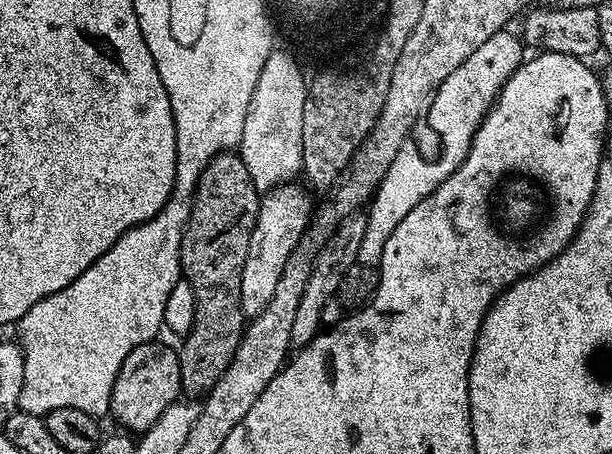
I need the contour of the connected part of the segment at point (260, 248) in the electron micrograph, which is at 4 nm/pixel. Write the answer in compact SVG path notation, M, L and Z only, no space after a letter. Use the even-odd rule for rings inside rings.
M291 180L277 186L275 190L265 191L258 203L256 224L252 228L248 256L244 260L244 272L240 276L242 313L247 319L254 318L264 308L264 304L272 300L276 292L276 280L280 280L280 272L284 272L288 256L298 247L298 242L306 233L306 227L310 225L311 191L305 185L297 186L296 183L297 181Z

